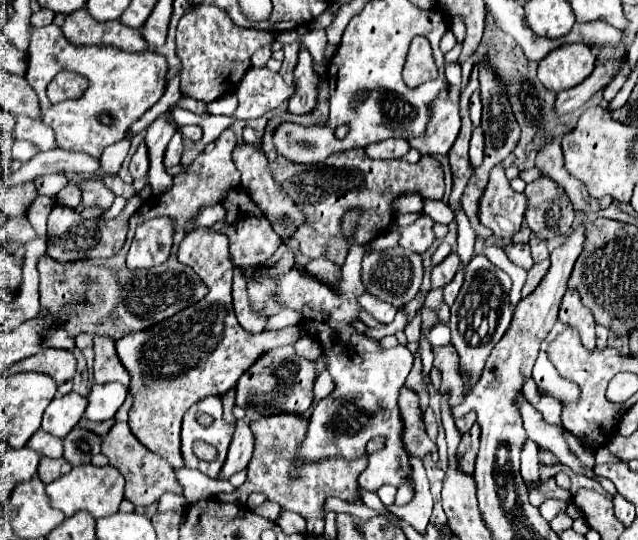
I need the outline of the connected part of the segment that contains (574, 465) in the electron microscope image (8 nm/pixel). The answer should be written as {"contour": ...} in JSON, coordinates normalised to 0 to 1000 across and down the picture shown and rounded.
{"contour":[[[820,739],[820,746],[813,746],[813,757],[817,757],[817,772],[820,772],[820,787],[823,787],[823,798],[826,798],[826,809],[835,813],[839,820],[845,820],[845,828],[851,831],[861,831],[864,839],[870,839],[870,846],[889,861],[895,872],[901,876],[911,876],[911,880],[920,880],[920,883],[929,883],[929,876],[917,876],[911,869],[911,857],[895,843],[882,806],[879,806],[879,791],[870,791],[870,787],[857,787],[848,772],[848,765],[826,743]]]}

